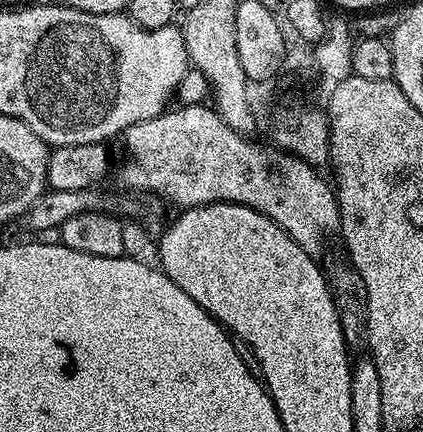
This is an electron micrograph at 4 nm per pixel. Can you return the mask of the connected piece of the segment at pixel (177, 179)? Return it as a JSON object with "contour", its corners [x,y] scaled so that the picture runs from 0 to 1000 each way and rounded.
{"contour":[[[485,238],[433,241],[404,248],[400,255],[381,259],[369,273],[350,273],[340,282],[322,282],[322,292],[312,292],[296,306],[298,363],[291,366],[288,391],[279,398],[281,412],[288,414],[286,433],[310,444],[350,444],[357,454],[371,454],[376,463],[390,468],[395,475],[414,472],[414,484],[421,486],[470,481],[485,472],[565,472],[567,477],[586,477],[596,486],[624,495],[643,514],[652,514],[652,523],[662,523],[676,535],[716,579],[735,588],[752,588],[752,581],[761,574],[761,563],[787,537],[792,544],[801,535],[799,516],[804,514],[804,495],[799,493],[799,456],[792,438],[785,433],[783,419],[773,410],[771,419],[752,400],[759,396],[745,382],[730,380],[726,370],[714,370],[707,361],[683,359],[667,347],[650,347],[645,340],[638,340],[641,345],[617,343],[615,336],[598,333],[591,322],[589,313],[548,301],[548,292],[539,292],[539,282],[530,282],[530,273],[520,273],[504,248],[489,245]]]}

